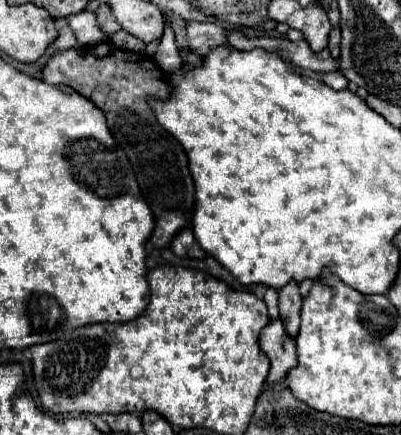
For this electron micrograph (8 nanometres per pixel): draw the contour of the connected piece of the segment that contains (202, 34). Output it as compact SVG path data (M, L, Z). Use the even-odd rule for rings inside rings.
M185 21L187 45L197 55L207 55L209 49L227 45L225 29L219 23L201 23L201 21Z

